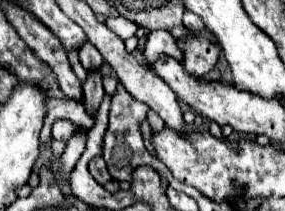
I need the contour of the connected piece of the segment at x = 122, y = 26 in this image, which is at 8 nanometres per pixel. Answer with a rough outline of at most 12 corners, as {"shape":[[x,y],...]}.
{"shape":[[125,17],[107,19],[107,25],[121,37],[135,35],[139,25]]}

